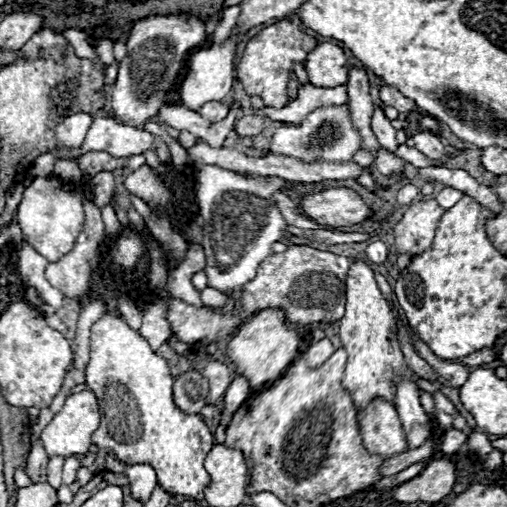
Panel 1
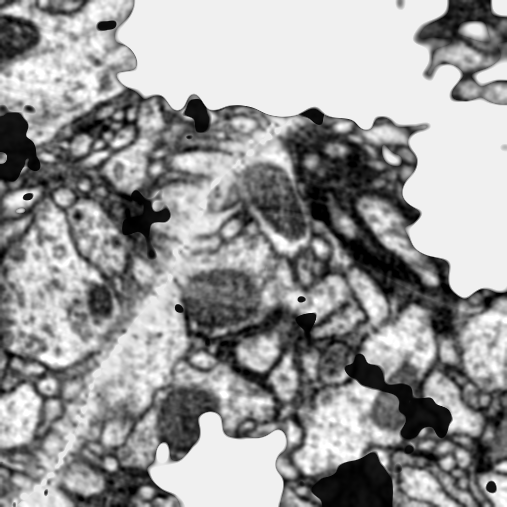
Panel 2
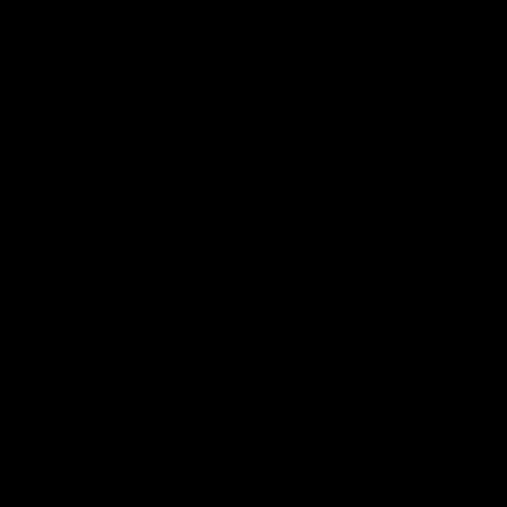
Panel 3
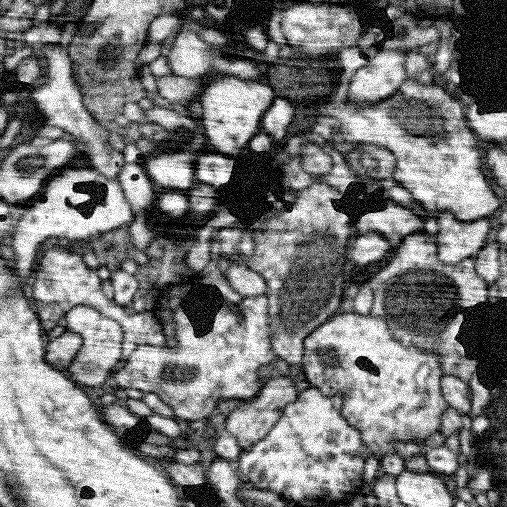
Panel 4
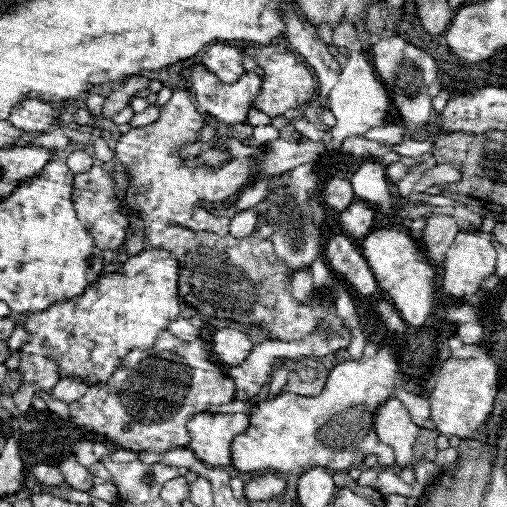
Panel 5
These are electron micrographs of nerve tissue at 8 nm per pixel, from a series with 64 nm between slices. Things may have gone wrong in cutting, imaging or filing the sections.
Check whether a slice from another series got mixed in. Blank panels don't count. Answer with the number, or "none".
none

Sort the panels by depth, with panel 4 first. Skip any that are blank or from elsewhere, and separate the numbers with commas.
4, 5, 2, 1

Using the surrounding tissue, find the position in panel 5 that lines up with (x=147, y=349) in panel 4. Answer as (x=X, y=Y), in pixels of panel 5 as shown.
(x=200, y=134)

